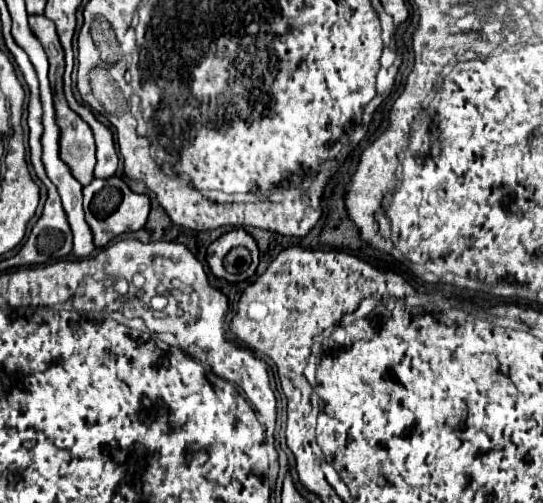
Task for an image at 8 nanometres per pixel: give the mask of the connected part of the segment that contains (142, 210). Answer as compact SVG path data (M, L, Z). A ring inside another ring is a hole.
M112 176L108 180L98 180L94 178L84 190L84 212L86 212L86 222L92 230L94 244L98 248L106 246L112 238L126 234L126 232L136 232L146 224L148 212L150 212L150 200L144 194L134 194L126 182L118 176Z

